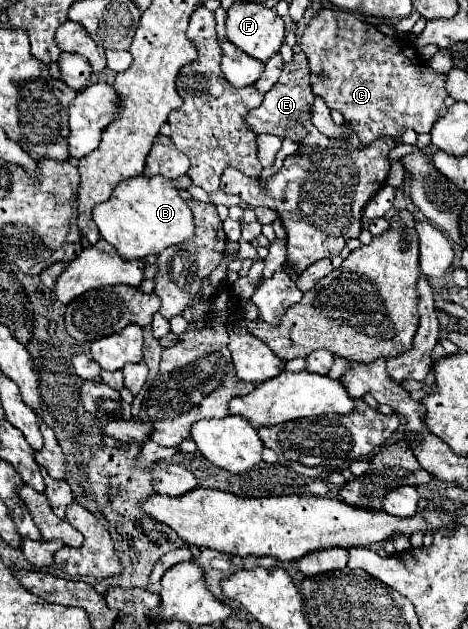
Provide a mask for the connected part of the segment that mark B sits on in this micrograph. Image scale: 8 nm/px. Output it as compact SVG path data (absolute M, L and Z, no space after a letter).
M132 176L122 180L106 202L94 206L92 218L100 230L100 236L126 260L160 254L164 248L180 244L194 234L192 210L180 198L180 192L172 180L166 180L164 176Z

